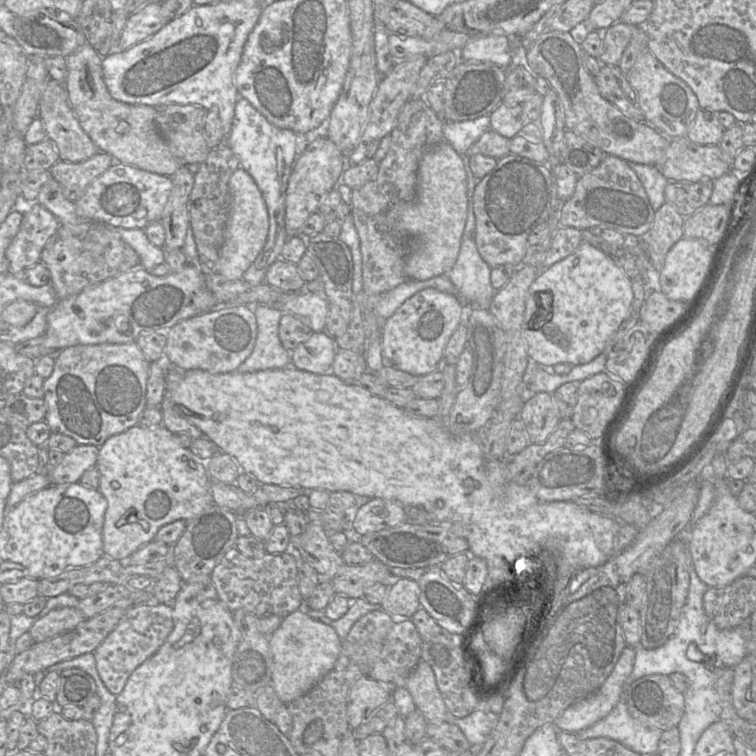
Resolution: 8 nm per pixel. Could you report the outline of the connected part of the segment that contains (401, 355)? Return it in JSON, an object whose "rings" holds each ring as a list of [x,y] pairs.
{"rings":[[[434,288],[420,290],[383,321],[380,333],[382,357],[388,359],[394,368],[415,376],[433,372],[437,369],[437,365],[443,357],[443,349],[450,336],[464,318],[463,304],[457,297]]]}

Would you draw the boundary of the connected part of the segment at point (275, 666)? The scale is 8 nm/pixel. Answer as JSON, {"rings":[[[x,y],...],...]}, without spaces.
{"rings":[[[296,610],[283,617],[281,625],[269,637],[272,653],[271,683],[283,704],[303,696],[335,666],[342,640],[334,628]]]}

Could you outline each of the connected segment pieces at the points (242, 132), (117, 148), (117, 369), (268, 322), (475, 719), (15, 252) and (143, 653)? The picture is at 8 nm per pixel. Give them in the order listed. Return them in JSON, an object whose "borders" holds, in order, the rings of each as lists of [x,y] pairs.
{"borders":[[[[239,97],[232,129],[225,143],[239,159],[240,166],[254,179],[260,189],[269,216],[266,243],[254,262],[244,272],[242,279],[252,285],[265,283],[268,268],[280,258],[282,248],[288,238],[285,228],[285,201],[289,176],[296,158],[301,151],[301,136],[289,129],[271,124],[248,100]]],[[[89,43],[66,57],[68,76],[65,88],[80,126],[98,150],[110,154],[115,162],[160,175],[173,175],[183,164],[173,156],[157,128],[157,108],[115,100],[103,79],[102,60],[103,57]]],[[[135,342],[126,344],[78,344],[59,350],[55,355],[53,372],[48,378],[44,380],[43,383],[43,400],[46,405],[46,416],[43,421],[48,424],[52,433],[61,433],[67,435],[73,438],[77,444],[93,445],[96,447],[102,446],[109,437],[122,433],[139,423],[142,413],[147,408],[146,391],[150,365],[150,362],[147,361],[144,354]]],[[[255,305],[257,338],[251,355],[236,369],[238,373],[282,369],[290,365],[291,354],[281,344],[278,328],[283,313],[272,305]]],[[[475,710],[464,718],[457,718],[449,715],[447,717],[447,722],[460,728],[472,746],[470,751],[475,753],[476,749],[485,742],[488,735],[496,725],[498,717],[499,715],[492,712]]],[[[38,201],[15,205],[23,218],[18,233],[6,249],[9,273],[27,279],[28,270],[40,262],[41,252],[49,238],[60,227],[59,220]]],[[[151,602],[126,609],[115,629],[93,652],[99,676],[115,696],[120,694],[132,672],[155,654],[164,644],[174,627],[173,608]]]]}

